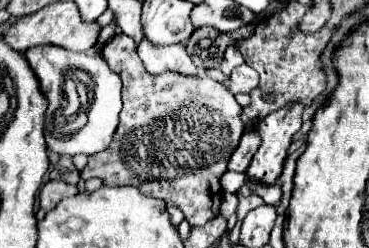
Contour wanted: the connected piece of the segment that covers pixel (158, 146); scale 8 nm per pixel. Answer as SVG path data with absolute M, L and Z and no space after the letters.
M125 33L115 35L111 43L103 47L101 55L107 61L107 65L123 79L123 109L111 145L89 157L85 171L81 171L81 177L99 177L107 187L133 185L147 197L157 197L179 205L185 213L185 219L193 227L205 225L207 221L219 215L219 205L223 197L219 179L227 171L229 157L237 149L245 129L239 121L241 105L235 101L233 93L225 85L213 81L211 77L181 75L175 71L153 75L145 71L135 51L135 41Z

